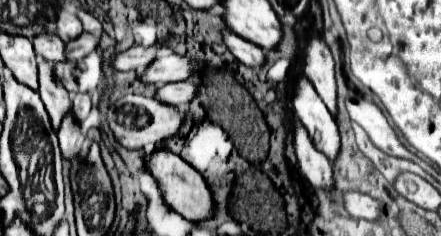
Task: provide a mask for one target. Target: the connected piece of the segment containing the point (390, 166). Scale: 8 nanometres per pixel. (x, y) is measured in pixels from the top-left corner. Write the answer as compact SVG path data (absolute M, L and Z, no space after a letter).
M352 122L352 130L354 130L354 134L356 134L356 144L358 144L360 152L376 166L376 170L378 170L388 182L392 182L400 172L414 172L414 174L418 174L418 176L424 176L424 170L422 170L418 164L412 164L410 160L404 160L404 158L388 156L388 154L384 154L382 150L378 150L378 148L370 142L370 138L366 136L366 132L364 132L360 126L356 126L354 122Z

